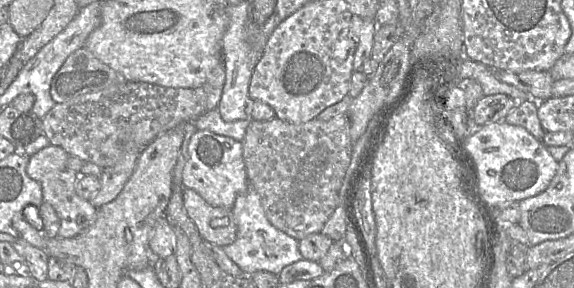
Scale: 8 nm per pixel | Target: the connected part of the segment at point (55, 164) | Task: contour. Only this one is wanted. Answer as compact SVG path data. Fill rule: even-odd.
M48 145L29 157L26 173L40 183L47 174L66 169L68 157L61 147Z

